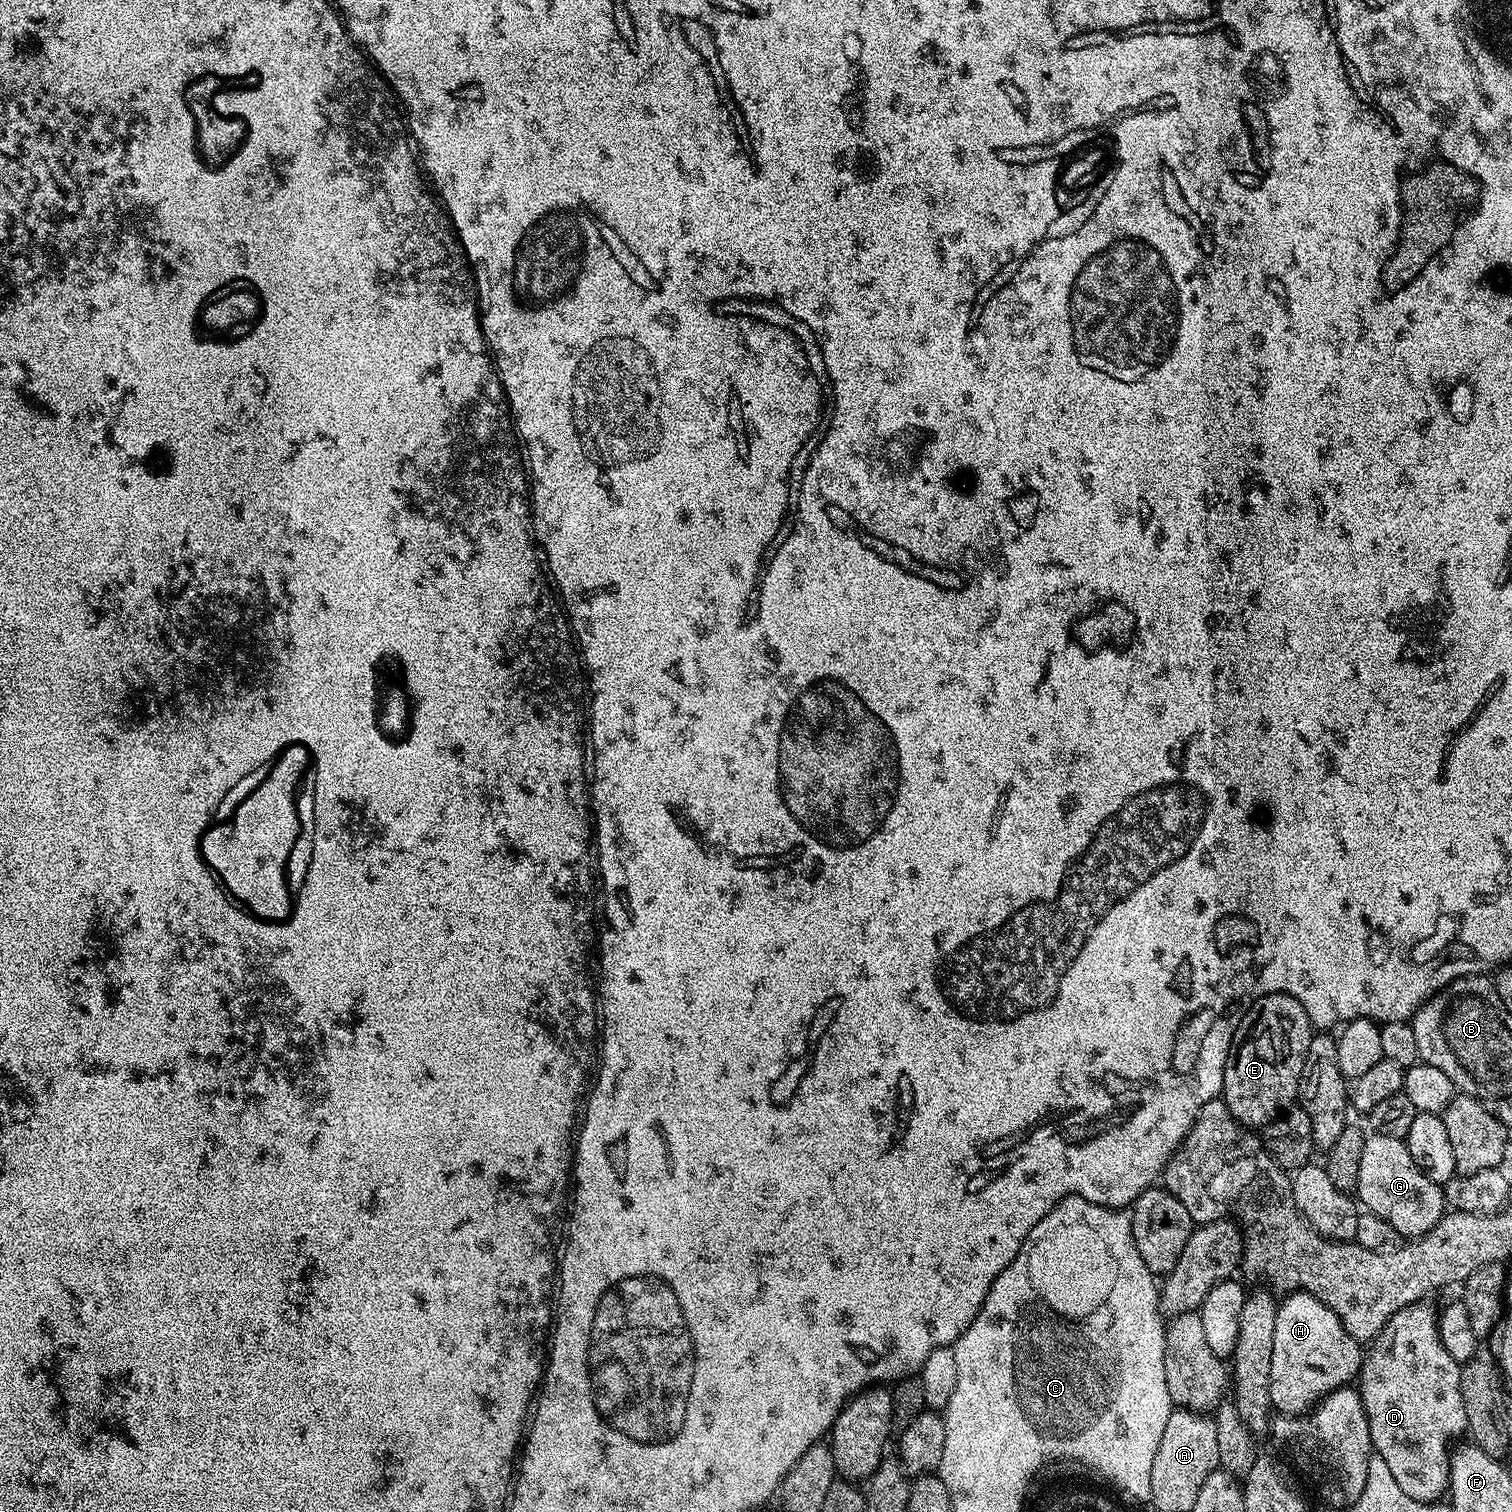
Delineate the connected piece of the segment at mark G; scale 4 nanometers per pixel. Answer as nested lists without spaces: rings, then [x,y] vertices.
[[[1372,1134],[1365,1139],[1355,1195],[1367,1211],[1386,1218],[1401,1238],[1425,1236],[1446,1214],[1443,1187],[1422,1174],[1404,1140],[1389,1136]]]

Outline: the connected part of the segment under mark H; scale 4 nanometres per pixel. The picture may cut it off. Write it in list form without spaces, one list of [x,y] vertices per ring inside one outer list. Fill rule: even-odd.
[[[1293,1292],[1279,1301],[1274,1318],[1274,1355],[1270,1358],[1270,1398],[1277,1413],[1299,1418],[1334,1390],[1351,1385],[1360,1375],[1362,1344],[1342,1326],[1338,1314],[1309,1292]]]

